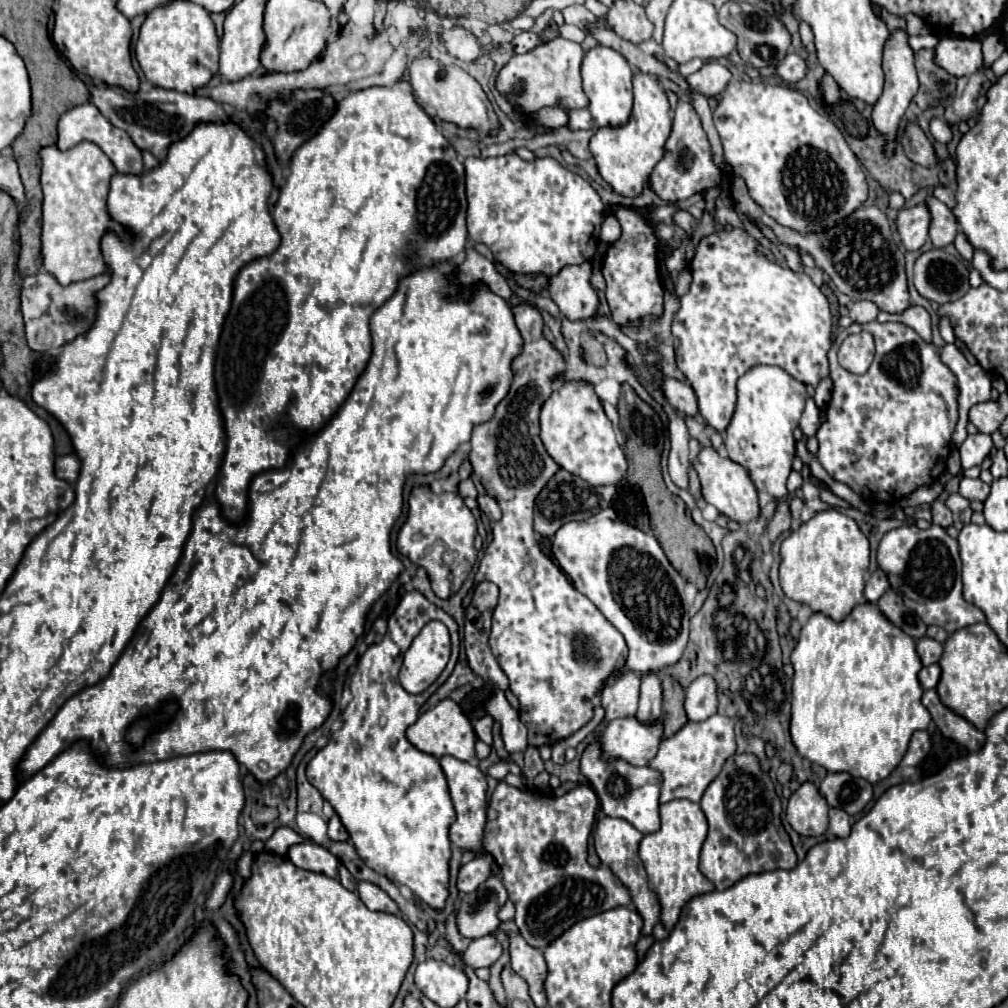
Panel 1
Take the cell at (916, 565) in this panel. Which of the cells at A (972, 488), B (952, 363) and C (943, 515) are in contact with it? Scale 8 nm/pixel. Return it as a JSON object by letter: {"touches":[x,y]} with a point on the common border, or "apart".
{"A":"apart","B":"apart","C":{"touches":[938,525]}}

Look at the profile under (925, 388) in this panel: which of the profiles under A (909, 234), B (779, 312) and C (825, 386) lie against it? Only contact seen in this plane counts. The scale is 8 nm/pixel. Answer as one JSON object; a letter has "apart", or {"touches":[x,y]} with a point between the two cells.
{"A":"apart","B":{"touches":[827,353]},"C":{"touches":[831,391]}}

